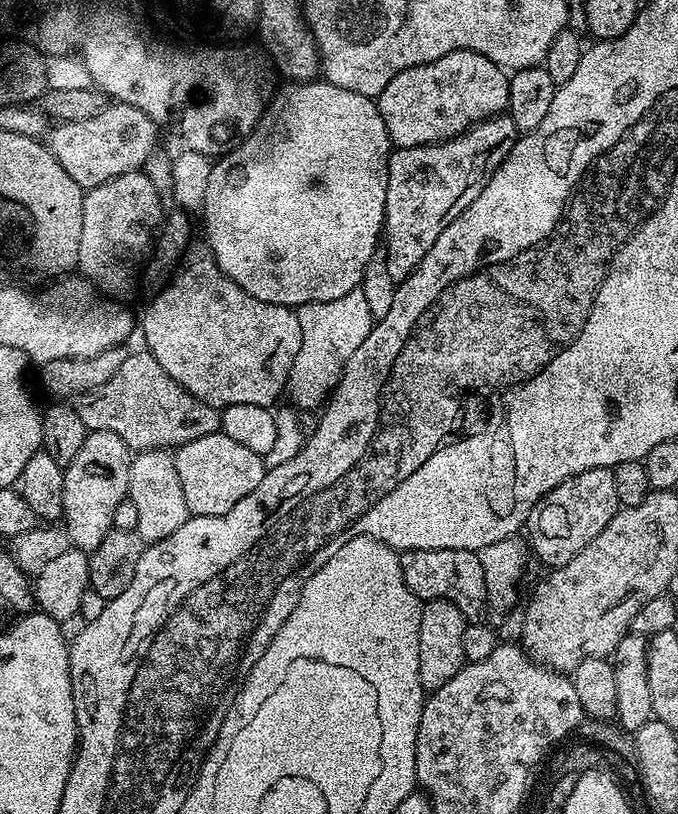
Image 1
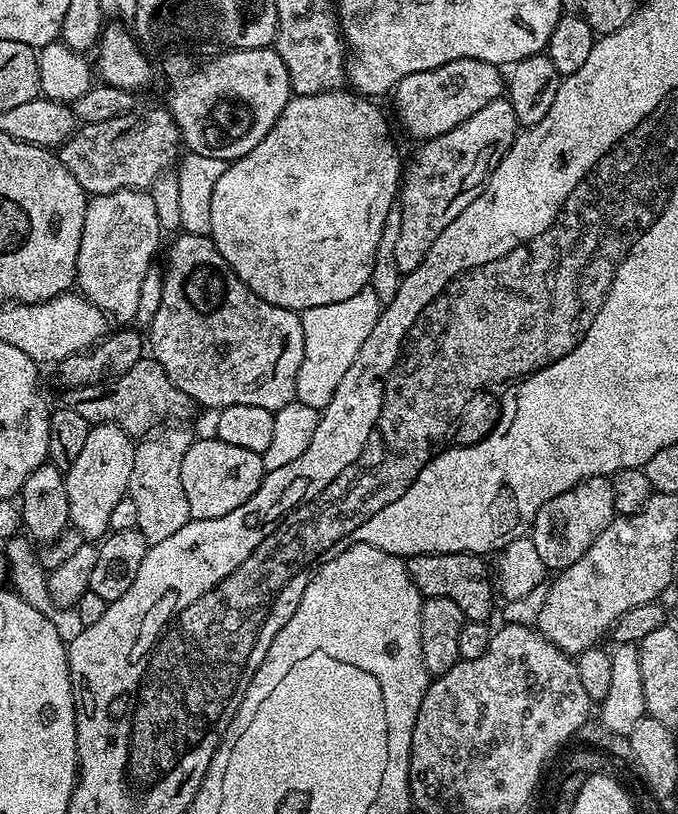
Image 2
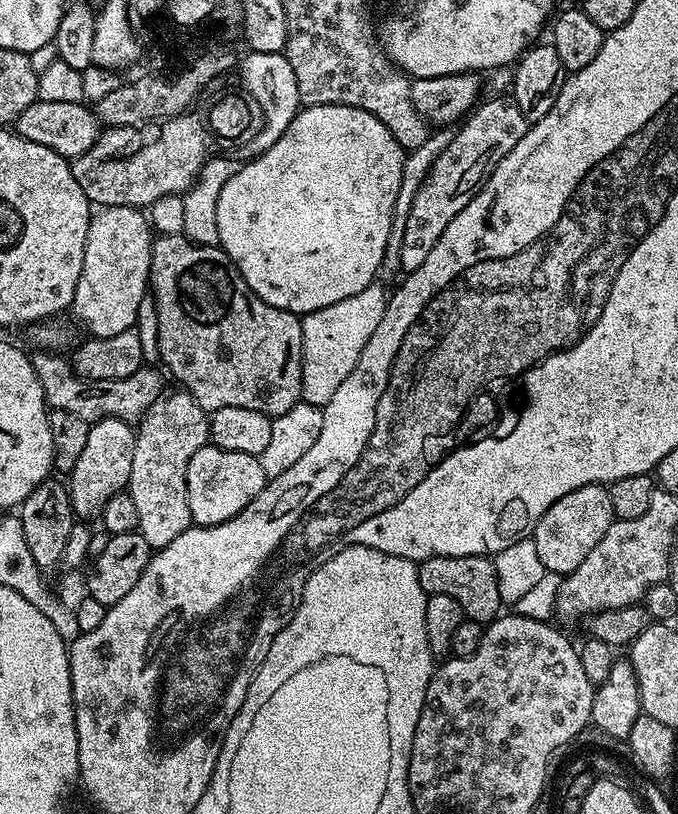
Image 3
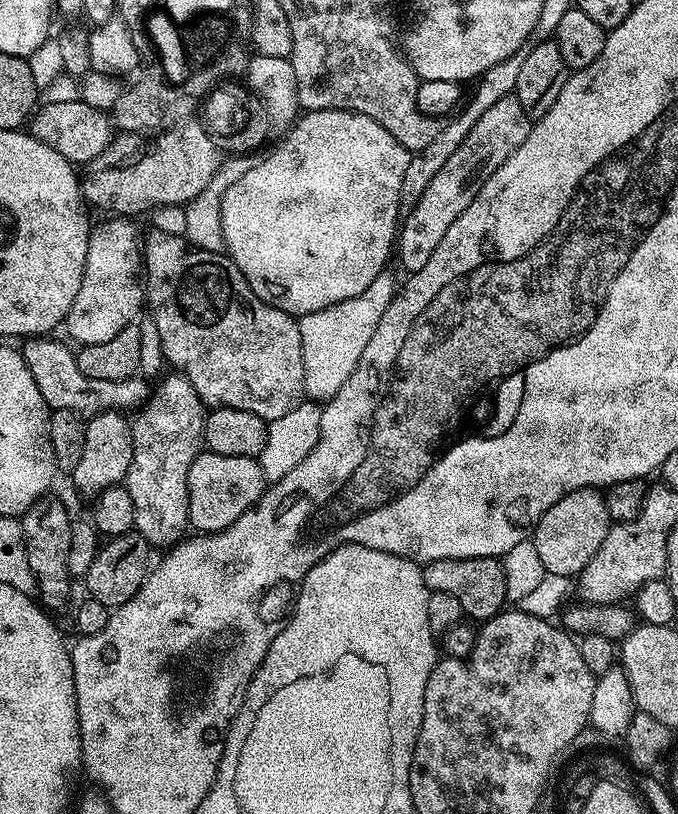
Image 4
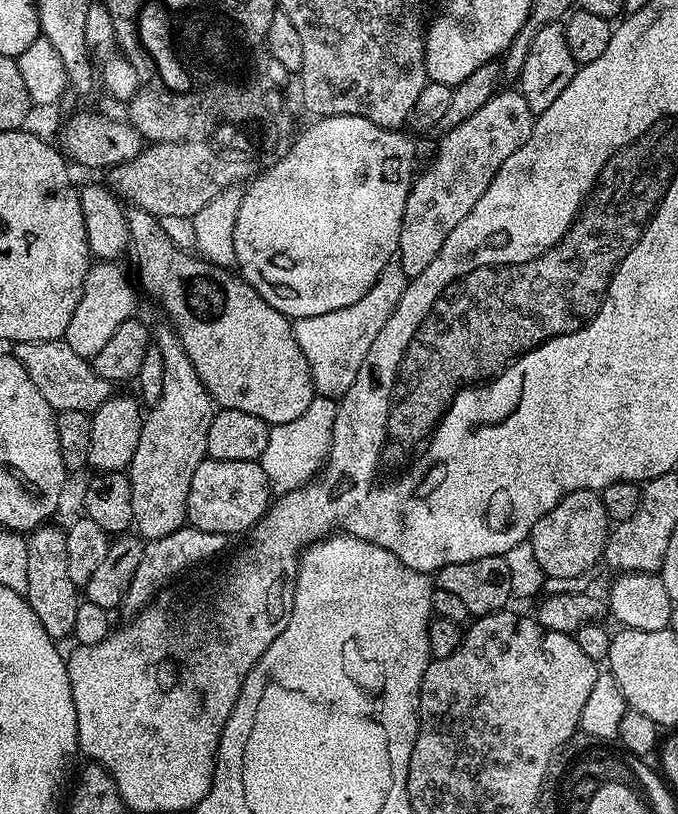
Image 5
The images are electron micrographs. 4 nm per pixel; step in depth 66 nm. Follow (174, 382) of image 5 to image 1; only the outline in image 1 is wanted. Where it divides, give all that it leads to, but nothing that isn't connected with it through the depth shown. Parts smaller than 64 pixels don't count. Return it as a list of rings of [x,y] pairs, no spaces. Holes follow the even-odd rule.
[[[151,448],[133,455],[128,499],[134,502],[134,507],[138,510],[138,526],[135,531],[144,539],[145,545],[170,538],[170,534],[174,534],[174,530],[178,530],[178,526],[188,520],[190,513],[186,506],[186,494],[182,494],[176,458],[169,449]]]

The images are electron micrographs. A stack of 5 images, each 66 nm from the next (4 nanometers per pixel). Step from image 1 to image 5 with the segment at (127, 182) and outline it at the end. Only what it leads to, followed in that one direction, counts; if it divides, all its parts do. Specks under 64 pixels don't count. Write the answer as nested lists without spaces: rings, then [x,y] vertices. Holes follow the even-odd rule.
[[[96,262],[89,267],[84,283],[84,293],[78,302],[74,314],[70,317],[70,326],[66,326],[63,340],[82,359],[91,361],[93,356],[110,342],[110,334],[122,326],[122,322],[133,319],[136,308],[137,285],[128,277],[128,272],[120,262]]]

